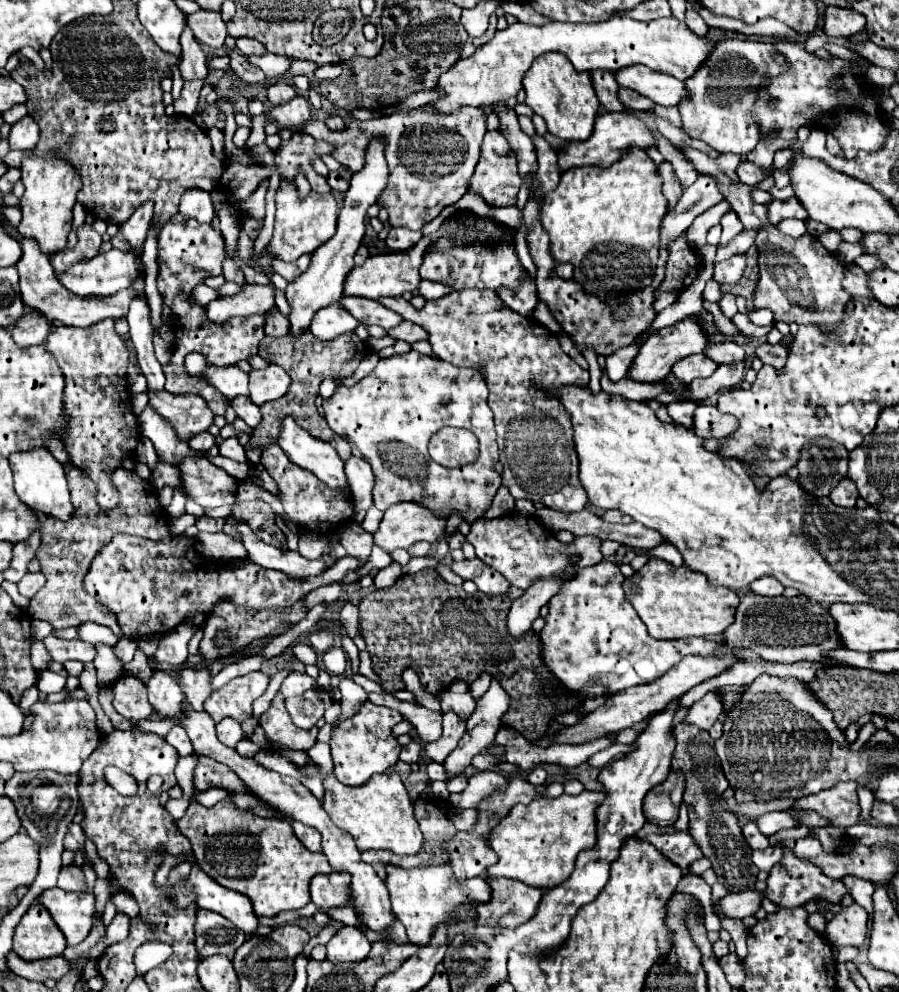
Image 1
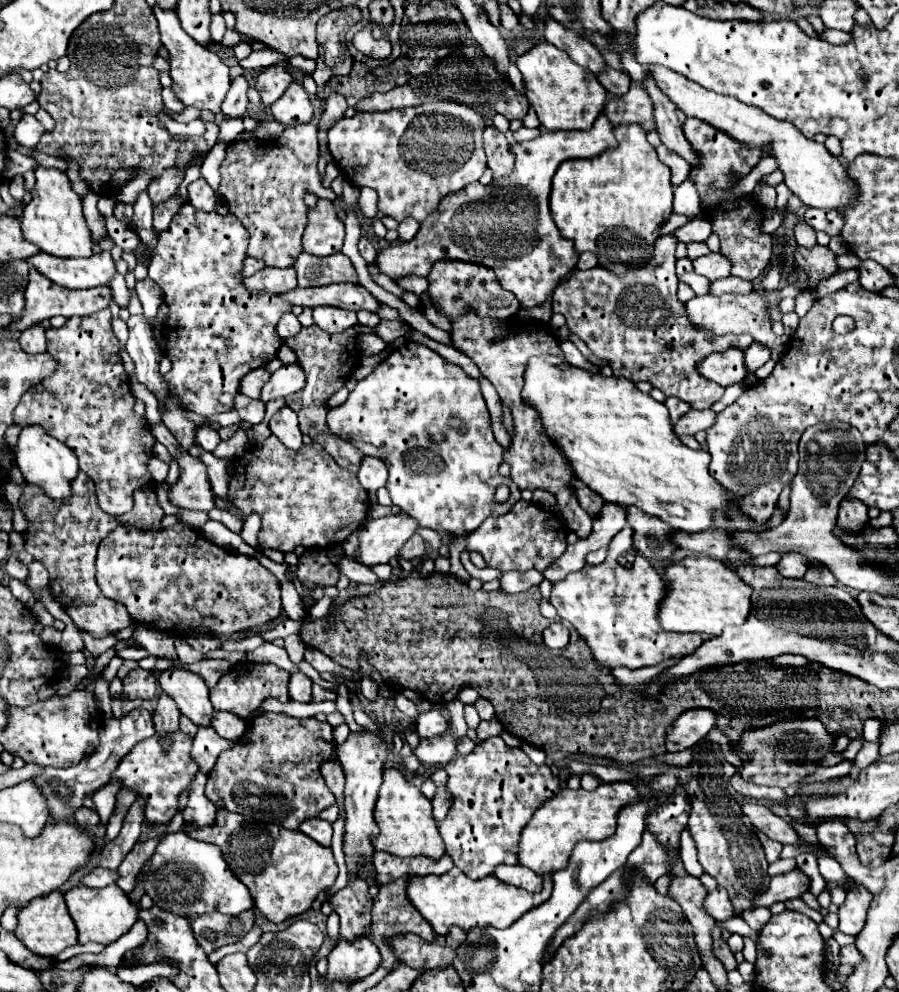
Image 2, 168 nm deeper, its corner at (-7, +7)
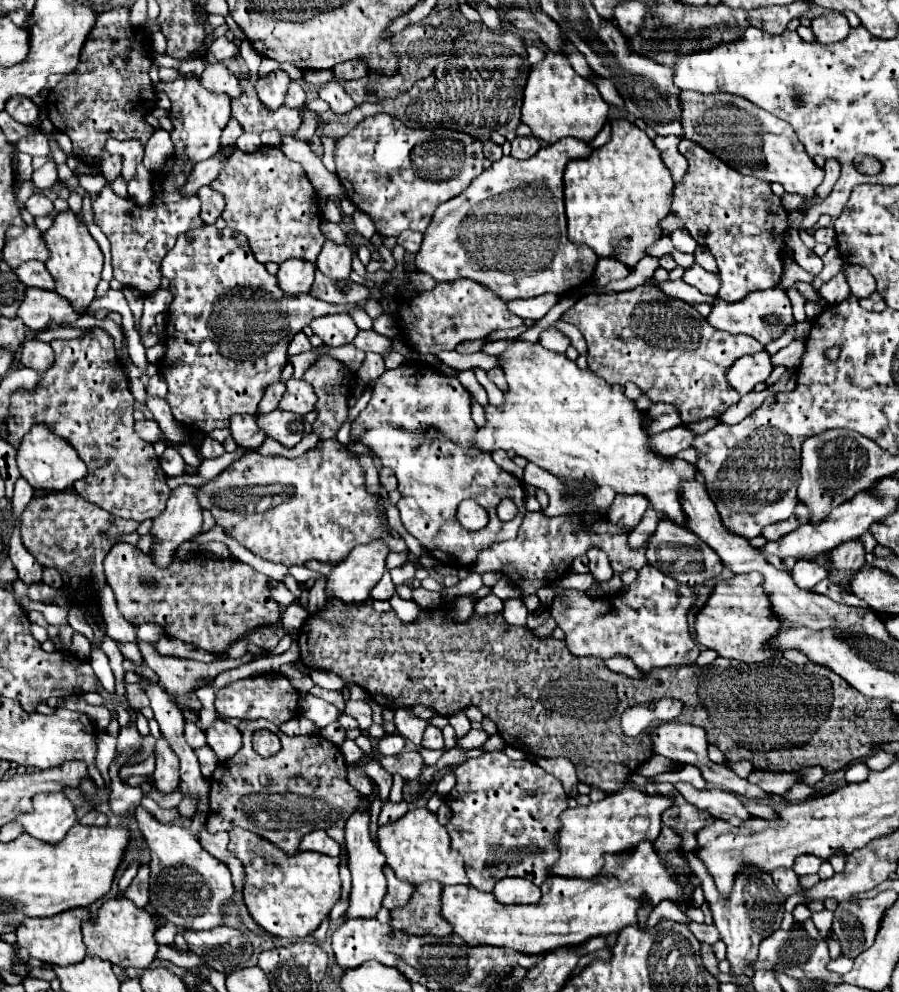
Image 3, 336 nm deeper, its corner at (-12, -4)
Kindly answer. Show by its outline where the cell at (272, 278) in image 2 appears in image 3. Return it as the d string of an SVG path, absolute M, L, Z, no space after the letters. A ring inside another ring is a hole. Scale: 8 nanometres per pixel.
M288 259L280 265L278 271L278 283L282 291L288 295L298 295L298 293L308 293L314 281L316 265L304 259Z

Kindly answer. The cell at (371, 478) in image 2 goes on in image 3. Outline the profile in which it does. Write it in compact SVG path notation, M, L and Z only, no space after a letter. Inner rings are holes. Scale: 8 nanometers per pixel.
M384 467L384 469L380 471L380 483L382 483L382 487L384 487L386 491L392 491L392 489L398 487L398 481L396 481L394 473L392 473L392 469L388 469L388 467Z

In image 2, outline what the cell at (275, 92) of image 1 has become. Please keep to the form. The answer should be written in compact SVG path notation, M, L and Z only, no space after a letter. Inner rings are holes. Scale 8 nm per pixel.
M269 66L265 72L261 72L257 76L255 88L259 90L259 94L261 94L261 98L263 98L265 104L273 104L277 98L281 98L281 94L291 84L293 84L293 76L285 68Z

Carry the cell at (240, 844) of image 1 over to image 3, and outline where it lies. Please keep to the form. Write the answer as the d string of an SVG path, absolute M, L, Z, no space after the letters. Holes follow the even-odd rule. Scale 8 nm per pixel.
M244 829L230 831L228 851L244 863L248 887L254 885L254 891L244 891L244 903L252 919L274 937L296 939L310 935L330 915L330 909L342 895L342 883L338 877L338 857L326 857L304 851L296 853L294 857L286 857L286 871L282 871L278 865L268 863L264 859L264 855L282 855L282 851Z

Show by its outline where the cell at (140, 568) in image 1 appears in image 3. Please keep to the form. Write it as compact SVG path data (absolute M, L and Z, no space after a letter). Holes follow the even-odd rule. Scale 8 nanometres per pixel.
M116 543L104 559L104 575L106 575L106 583L112 587L116 595L120 613L134 627L142 623L156 623L164 627L166 635L192 643L200 649L206 649L212 655L224 653L242 635L264 625L276 625L280 621L280 607L270 597L266 577L234 557L212 561L200 555L190 559L190 563L182 563L176 559L168 569L158 569L154 567L154 563L150 563L150 557L144 555L136 545Z

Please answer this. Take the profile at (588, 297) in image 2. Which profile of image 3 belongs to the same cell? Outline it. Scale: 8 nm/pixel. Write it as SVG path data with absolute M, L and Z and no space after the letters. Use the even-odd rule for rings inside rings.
M652 281L636 287L634 291L586 295L562 315L562 321L570 321L584 335L588 343L590 371L594 371L598 377L610 379L610 383L636 383L640 391L650 397L652 403L672 403L684 423L718 417L730 405L738 403L740 395L726 381L726 373L732 363L742 355L764 351L764 345L760 345L756 339L750 339L746 335L730 335L714 329L690 303L666 297L652 285Z

